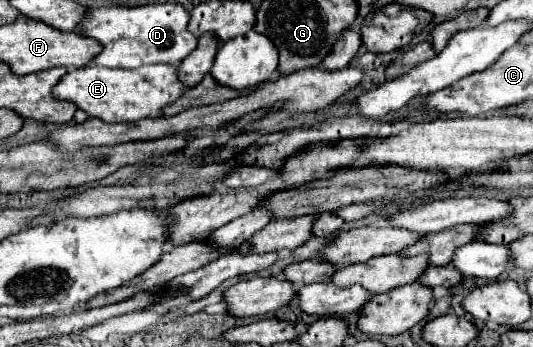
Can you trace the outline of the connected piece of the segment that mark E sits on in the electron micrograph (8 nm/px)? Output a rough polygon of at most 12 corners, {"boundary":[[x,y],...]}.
{"boundary":[[89,64],[53,96],[89,118],[161,118],[185,94],[173,64]]}

